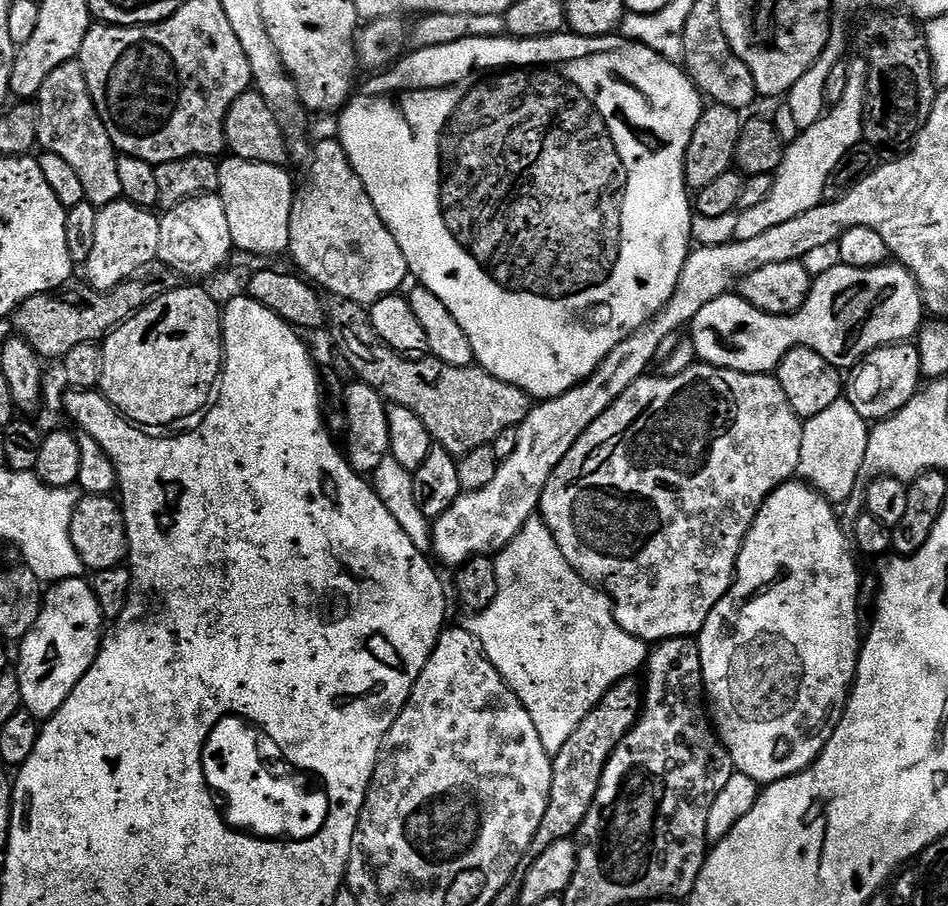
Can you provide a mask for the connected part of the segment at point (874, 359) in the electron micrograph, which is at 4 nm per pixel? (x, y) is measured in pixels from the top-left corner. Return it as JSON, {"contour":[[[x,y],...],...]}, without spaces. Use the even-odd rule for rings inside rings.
{"contour":[[[915,343],[887,344],[878,350],[861,355],[860,365],[852,372],[852,389],[847,389],[846,399],[864,420],[879,422],[895,415],[906,406],[922,388],[924,366],[920,361],[920,349]]]}

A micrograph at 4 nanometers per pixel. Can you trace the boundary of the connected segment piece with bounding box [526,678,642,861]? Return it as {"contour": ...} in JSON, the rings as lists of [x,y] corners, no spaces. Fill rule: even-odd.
{"contour":[[[636,678],[619,680],[604,695],[602,702],[598,702],[598,706],[594,706],[594,710],[590,710],[590,714],[586,714],[586,718],[582,718],[578,730],[574,730],[574,734],[570,734],[570,742],[566,742],[566,746],[562,746],[562,750],[555,753],[550,802],[546,806],[546,814],[542,818],[542,822],[528,847],[526,856],[529,861],[536,860],[542,854],[546,854],[546,850],[550,850],[550,846],[554,846],[554,842],[575,837],[579,833],[582,822],[598,794],[598,786],[602,782],[602,774],[606,770],[606,762],[610,762],[610,754],[614,754],[618,742],[622,742],[622,738],[626,738],[626,734],[634,727],[640,718],[641,711],[641,681],[639,684]]]}

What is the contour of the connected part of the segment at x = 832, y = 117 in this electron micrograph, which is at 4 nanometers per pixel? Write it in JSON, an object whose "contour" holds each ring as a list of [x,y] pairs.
{"contour":[[[860,68],[851,70],[846,94],[842,94],[840,101],[825,111],[817,124],[803,129],[800,137],[785,147],[782,162],[772,176],[770,194],[762,198],[758,206],[750,206],[739,213],[735,239],[758,238],[758,234],[766,234],[766,230],[771,230],[773,226],[782,226],[782,222],[790,222],[790,218],[798,218],[798,214],[806,214],[806,210],[814,210],[814,206],[825,203],[826,178],[830,178],[834,166],[842,162],[842,154],[861,143],[864,136],[866,116],[860,113],[860,92],[868,95],[868,76],[860,76]]]}

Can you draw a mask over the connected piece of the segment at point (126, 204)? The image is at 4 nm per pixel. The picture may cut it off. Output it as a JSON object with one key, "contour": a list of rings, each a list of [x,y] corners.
{"contour":[[[126,199],[115,200],[98,211],[98,227],[94,233],[94,250],[86,265],[87,283],[108,292],[126,282],[142,266],[154,262],[160,255],[160,216]]]}

